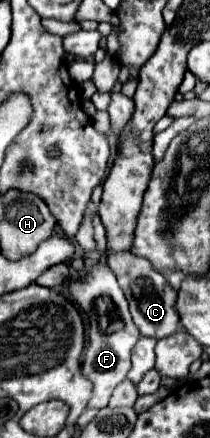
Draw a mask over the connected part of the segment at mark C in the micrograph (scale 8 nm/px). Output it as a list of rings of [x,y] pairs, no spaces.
[[[132,252],[108,254],[106,264],[116,274],[118,284],[130,304],[130,314],[134,318],[134,324],[138,326],[142,336],[162,340],[178,330],[178,322],[180,322],[178,310],[176,310],[178,294],[168,286],[168,282],[164,282],[162,274],[152,270],[152,266],[144,258],[136,258]]]

